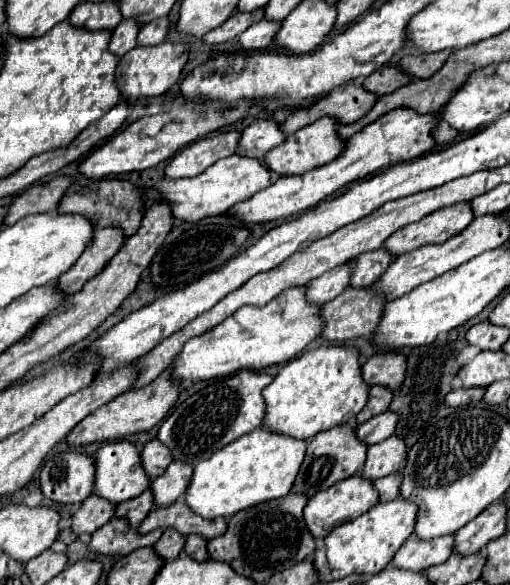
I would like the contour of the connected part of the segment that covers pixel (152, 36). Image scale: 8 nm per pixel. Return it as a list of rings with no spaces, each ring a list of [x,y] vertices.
[[[156,18],[140,28],[136,36],[136,46],[156,46],[164,40],[166,32],[168,32],[168,18]]]

